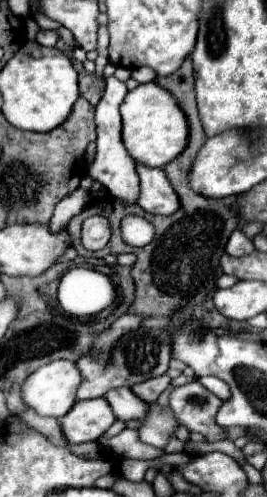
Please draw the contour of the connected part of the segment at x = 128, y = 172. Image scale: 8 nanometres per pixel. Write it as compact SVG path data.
M106 78L106 88L104 94L96 106L96 130L98 130L98 154L94 158L94 162L88 166L88 174L102 182L110 194L114 194L114 198L122 198L128 206L138 204L138 172L136 172L136 164L132 162L132 158L128 156L126 148L122 146L122 138L120 138L120 112L118 106L122 104L124 96L126 96L126 84L122 84L118 78Z

